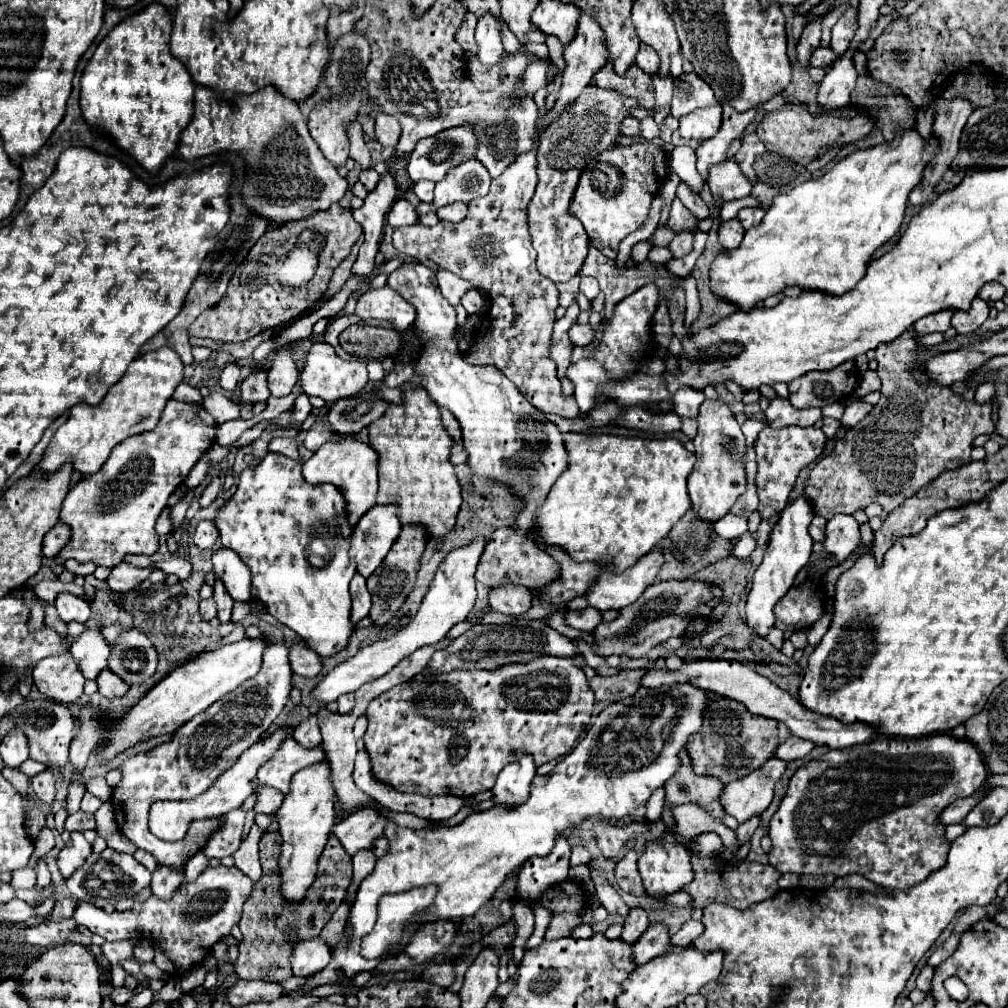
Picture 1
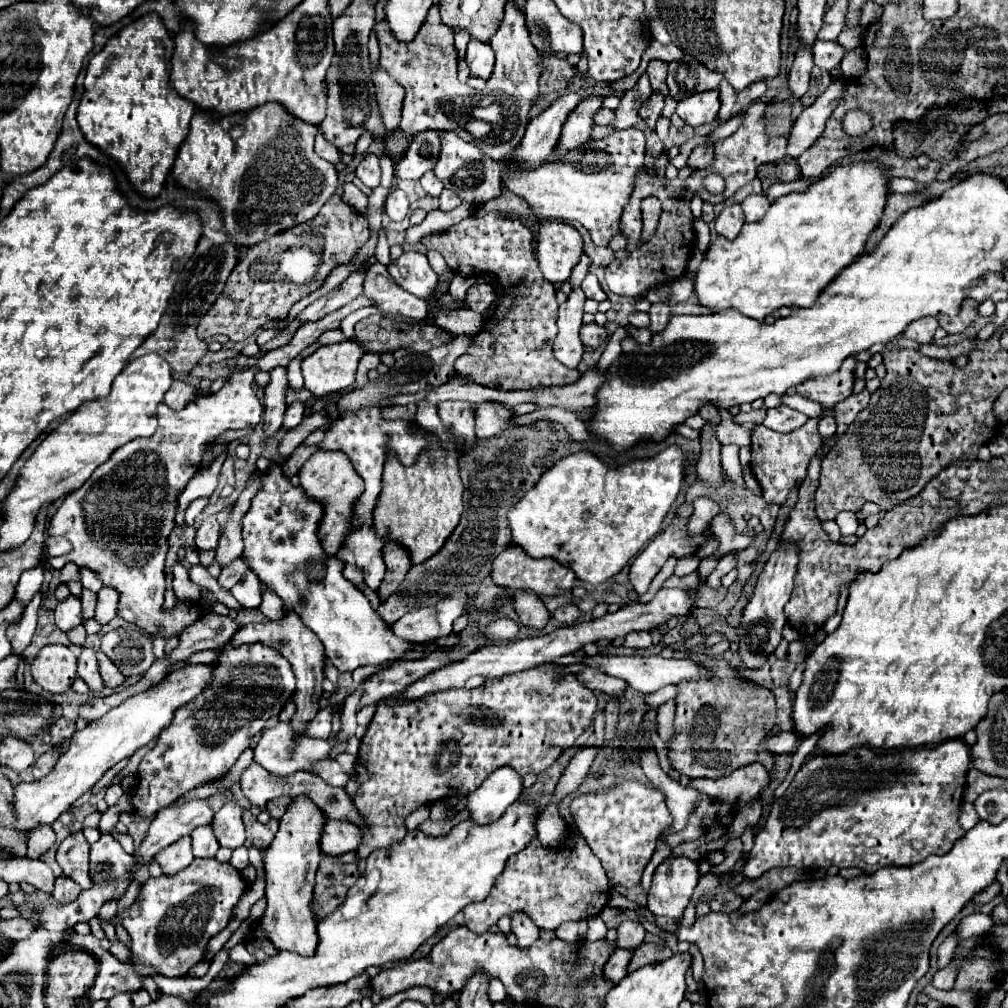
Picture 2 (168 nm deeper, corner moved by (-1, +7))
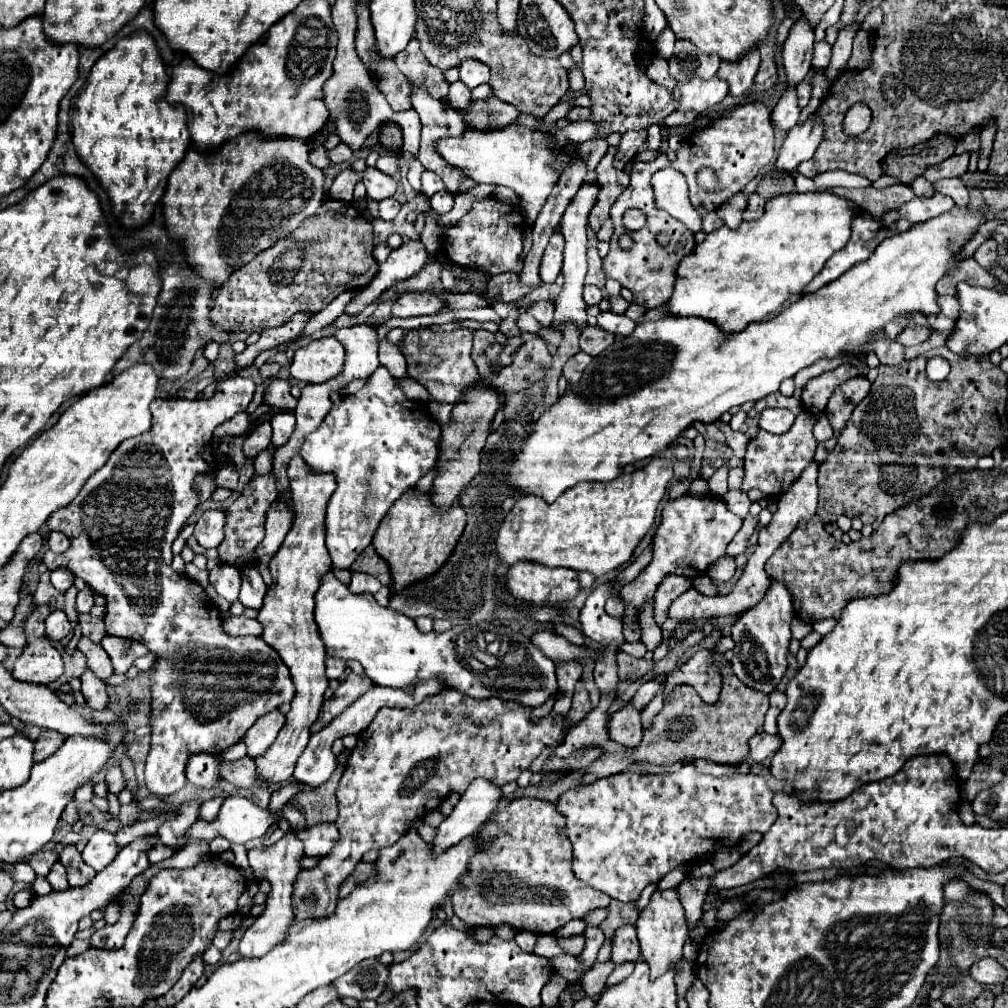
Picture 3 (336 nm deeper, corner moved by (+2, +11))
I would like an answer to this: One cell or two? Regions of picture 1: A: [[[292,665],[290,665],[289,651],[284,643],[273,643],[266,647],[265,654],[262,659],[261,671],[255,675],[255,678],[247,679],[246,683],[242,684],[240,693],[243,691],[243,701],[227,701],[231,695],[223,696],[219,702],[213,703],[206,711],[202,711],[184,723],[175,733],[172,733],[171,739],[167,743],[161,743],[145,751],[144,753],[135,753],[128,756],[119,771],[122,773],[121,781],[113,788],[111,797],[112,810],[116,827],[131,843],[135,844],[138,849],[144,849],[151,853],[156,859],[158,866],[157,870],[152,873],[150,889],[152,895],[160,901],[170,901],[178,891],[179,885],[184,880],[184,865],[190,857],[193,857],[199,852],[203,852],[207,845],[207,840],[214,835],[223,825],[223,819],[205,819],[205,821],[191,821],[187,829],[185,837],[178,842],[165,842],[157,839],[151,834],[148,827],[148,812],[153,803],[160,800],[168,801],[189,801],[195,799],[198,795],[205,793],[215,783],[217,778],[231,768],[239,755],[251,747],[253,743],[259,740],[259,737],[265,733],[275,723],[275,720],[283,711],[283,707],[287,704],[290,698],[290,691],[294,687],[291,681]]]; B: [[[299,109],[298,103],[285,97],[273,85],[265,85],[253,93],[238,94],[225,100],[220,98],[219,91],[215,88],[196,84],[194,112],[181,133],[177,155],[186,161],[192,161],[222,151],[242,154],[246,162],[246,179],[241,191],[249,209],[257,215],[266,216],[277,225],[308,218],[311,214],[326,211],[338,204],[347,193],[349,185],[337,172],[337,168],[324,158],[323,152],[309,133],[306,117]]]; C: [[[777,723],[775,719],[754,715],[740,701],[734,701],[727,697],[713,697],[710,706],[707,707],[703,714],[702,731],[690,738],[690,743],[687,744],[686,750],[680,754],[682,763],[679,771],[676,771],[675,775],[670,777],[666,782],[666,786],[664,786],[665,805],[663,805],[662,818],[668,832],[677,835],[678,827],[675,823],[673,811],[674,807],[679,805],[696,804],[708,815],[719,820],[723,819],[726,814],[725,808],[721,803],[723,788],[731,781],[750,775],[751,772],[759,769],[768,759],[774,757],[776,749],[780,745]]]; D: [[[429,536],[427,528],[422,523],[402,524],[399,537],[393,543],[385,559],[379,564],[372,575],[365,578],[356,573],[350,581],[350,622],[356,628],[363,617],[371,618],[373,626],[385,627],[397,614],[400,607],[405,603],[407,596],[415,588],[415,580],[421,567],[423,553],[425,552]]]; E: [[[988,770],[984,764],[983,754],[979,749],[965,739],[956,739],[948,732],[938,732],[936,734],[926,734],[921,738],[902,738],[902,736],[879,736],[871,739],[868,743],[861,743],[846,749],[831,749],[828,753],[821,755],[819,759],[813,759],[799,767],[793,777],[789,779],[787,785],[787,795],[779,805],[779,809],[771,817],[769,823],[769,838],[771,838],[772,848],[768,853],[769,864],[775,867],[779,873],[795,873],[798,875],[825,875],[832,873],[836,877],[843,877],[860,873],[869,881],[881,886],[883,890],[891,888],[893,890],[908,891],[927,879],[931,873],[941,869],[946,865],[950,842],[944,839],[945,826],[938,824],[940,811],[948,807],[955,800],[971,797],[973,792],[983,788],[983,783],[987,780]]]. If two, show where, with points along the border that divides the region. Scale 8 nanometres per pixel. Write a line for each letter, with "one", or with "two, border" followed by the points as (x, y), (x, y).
A: two, border (158, 865), (169, 866), (183, 874)
B: one
C: two, border (686, 750), (690, 756), (693, 769), (698, 774), (716, 776), (725, 784)
D: two, border (366, 578), (365, 586), (371, 598), (368, 614)
E: one

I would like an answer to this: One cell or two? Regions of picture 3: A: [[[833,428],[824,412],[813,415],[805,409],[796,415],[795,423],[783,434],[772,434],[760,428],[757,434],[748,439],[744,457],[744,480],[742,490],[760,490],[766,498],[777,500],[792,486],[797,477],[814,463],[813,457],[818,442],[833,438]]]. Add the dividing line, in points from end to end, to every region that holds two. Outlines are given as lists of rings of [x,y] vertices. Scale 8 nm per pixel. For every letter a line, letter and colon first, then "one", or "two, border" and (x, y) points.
A: two, border (816, 415), (812, 434), (817, 442)

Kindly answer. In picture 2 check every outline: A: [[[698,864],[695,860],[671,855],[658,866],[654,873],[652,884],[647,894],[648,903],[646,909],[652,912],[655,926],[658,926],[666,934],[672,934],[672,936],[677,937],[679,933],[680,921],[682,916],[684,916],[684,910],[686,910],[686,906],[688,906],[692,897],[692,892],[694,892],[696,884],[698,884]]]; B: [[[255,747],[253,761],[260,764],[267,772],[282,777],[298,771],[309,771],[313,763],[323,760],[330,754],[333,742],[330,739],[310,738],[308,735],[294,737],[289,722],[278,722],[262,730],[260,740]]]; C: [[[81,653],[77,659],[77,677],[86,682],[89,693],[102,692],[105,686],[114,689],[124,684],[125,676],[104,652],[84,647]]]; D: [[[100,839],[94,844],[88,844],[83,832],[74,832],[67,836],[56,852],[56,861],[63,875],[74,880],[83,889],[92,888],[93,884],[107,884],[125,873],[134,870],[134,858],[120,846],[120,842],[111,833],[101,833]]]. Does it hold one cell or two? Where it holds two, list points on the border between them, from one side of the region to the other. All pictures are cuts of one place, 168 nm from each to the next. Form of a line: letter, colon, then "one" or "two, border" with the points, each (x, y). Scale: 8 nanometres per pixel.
A: one
B: one
C: two, border (97, 651), (95, 655), (98, 671), (105, 685)
D: two, border (91, 844), (88, 850), (88, 871), (93, 883)

